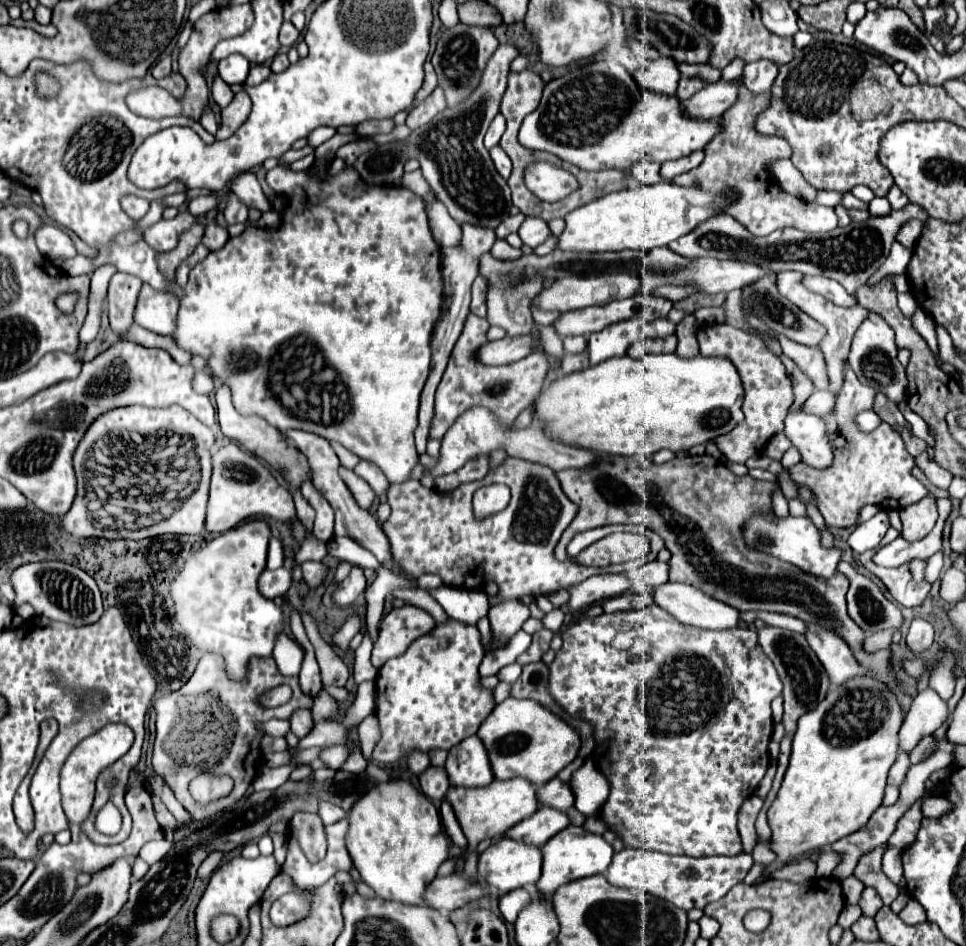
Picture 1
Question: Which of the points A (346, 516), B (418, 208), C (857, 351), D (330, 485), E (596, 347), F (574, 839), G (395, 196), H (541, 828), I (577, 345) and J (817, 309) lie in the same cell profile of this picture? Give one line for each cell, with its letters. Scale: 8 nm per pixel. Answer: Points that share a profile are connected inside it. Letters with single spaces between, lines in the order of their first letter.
A D
B G
C
E
F
H
I
J

